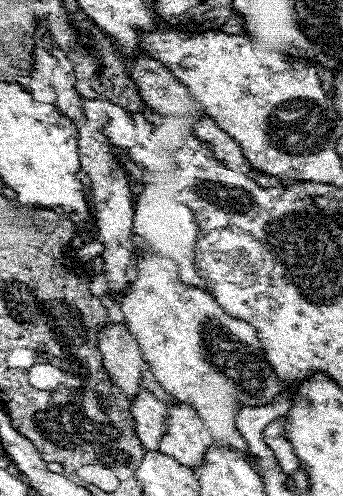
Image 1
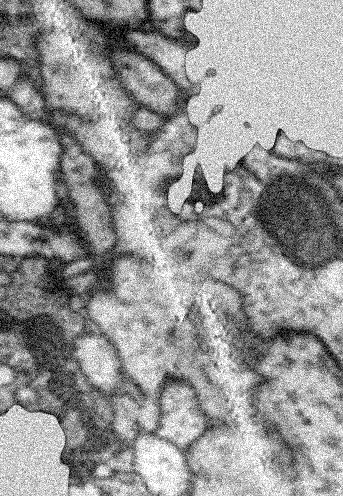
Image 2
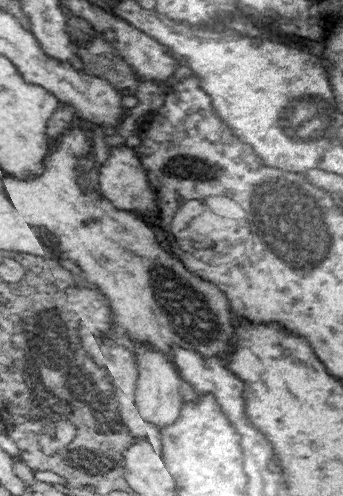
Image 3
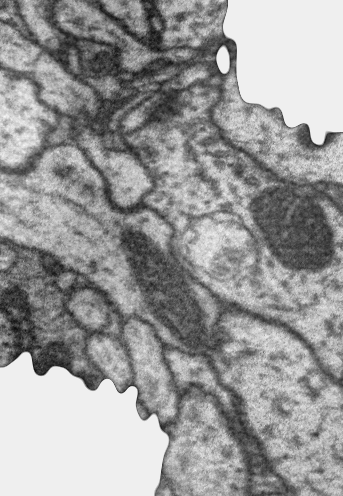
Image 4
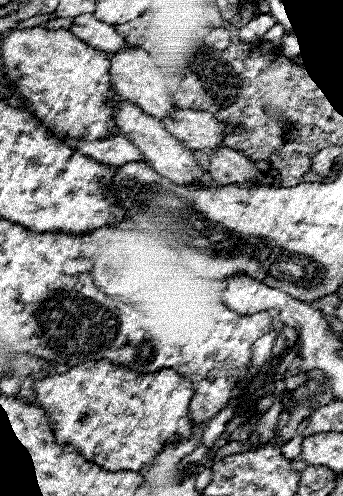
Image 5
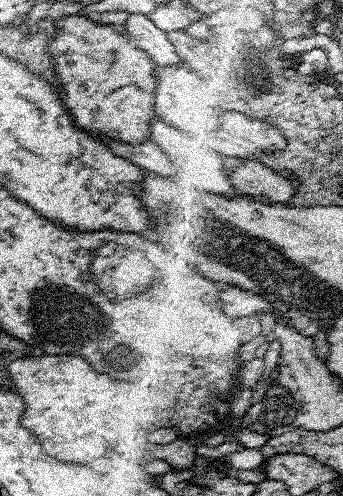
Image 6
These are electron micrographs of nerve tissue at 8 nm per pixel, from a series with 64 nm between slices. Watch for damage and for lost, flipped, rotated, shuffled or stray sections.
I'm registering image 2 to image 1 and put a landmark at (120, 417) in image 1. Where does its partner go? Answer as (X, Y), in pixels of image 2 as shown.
(103, 435)

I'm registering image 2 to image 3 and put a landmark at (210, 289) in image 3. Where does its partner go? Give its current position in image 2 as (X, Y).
(216, 283)

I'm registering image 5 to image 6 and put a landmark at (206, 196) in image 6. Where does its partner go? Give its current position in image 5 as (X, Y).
(198, 200)

